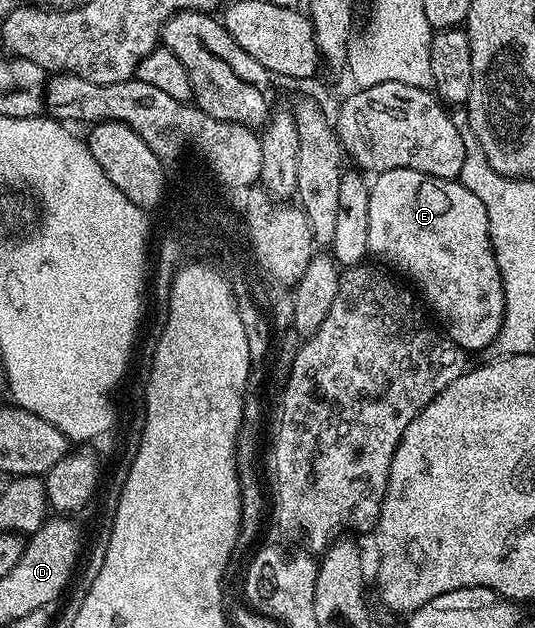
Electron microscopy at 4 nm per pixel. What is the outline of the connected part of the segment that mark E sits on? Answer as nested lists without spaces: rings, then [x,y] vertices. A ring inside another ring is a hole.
[[[413,168],[380,170],[374,178],[369,192],[370,253],[396,266],[408,278],[408,283],[415,282],[414,289],[427,297],[428,304],[440,318],[438,321],[445,327],[447,337],[452,338],[463,350],[474,352],[490,347],[501,332],[505,292],[491,247],[485,204],[481,204],[481,200],[477,200],[477,196],[473,196],[473,192],[469,192],[469,188],[465,188],[458,180],[429,176]]]

